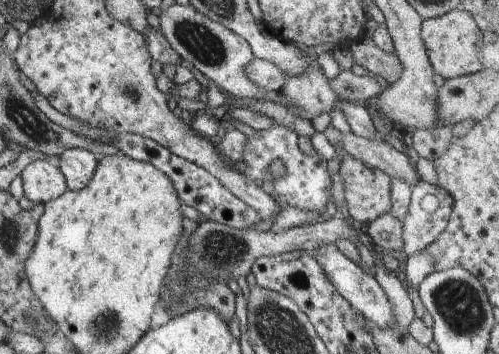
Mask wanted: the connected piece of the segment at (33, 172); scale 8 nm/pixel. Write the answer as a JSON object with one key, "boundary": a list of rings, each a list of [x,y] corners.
{"boundary":[[[35,159],[20,174],[24,196],[35,204],[45,204],[68,190],[65,175],[56,161]]]}

